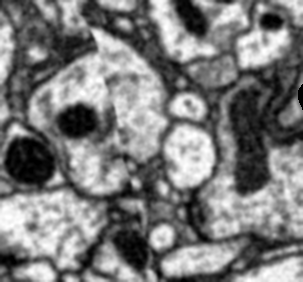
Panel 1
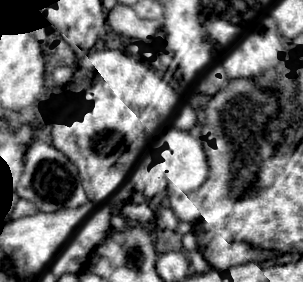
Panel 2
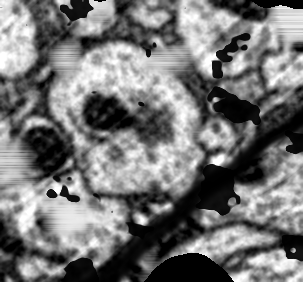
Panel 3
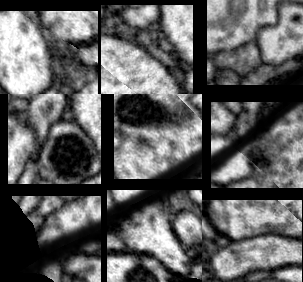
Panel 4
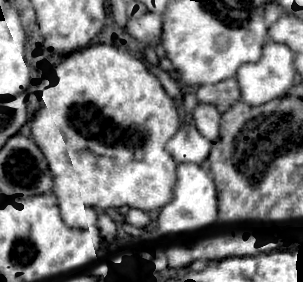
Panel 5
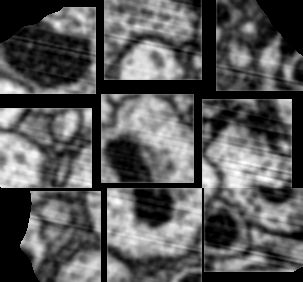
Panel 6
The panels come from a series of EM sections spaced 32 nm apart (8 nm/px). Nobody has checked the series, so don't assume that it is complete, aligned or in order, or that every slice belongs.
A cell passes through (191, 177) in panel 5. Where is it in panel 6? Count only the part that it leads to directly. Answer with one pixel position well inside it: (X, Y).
(149, 60)

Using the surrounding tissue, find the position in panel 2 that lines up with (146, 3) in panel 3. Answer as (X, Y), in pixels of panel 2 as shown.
(135, 14)

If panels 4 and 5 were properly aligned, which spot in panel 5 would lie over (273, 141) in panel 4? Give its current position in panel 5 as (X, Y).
(261, 202)

